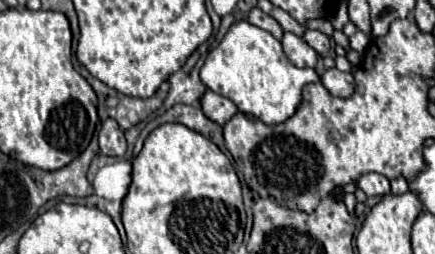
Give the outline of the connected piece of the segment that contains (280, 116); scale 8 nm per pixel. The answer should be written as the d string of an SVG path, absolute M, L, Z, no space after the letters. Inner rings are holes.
M241 20L235 22L221 40L221 44L209 52L201 68L201 80L213 92L235 102L235 106L243 114L251 114L265 124L281 124L297 112L303 86L319 82L319 76L313 68L293 66L277 38Z

